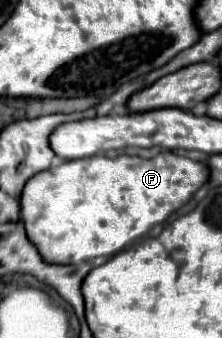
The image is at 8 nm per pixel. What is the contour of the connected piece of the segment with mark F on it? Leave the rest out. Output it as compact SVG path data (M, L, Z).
M160 152L152 158L120 154L116 158L92 156L82 160L70 160L60 164L58 168L44 170L42 174L30 178L20 198L22 220L26 224L28 238L34 242L46 262L78 264L96 256L112 256L124 246L130 246L154 224L164 222L174 210L182 208L204 184L206 164L178 156L174 152Z

